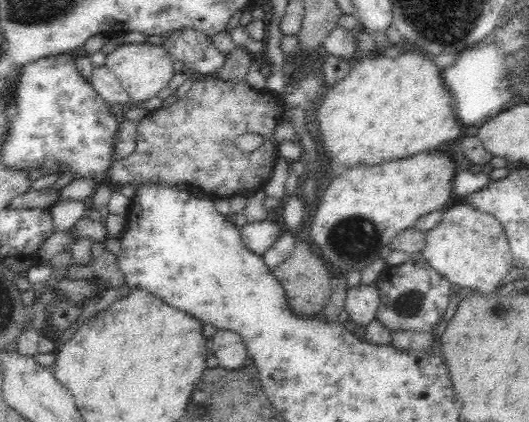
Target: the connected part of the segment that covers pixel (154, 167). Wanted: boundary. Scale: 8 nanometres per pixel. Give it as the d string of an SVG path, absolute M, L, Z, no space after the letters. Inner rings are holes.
M217 74L208 75L208 78L205 80L196 80L192 83L190 90L187 95L175 102L173 105L169 107L160 107L159 109L155 109L152 112L149 112L145 117L141 119L140 122L137 123L137 137L136 137L136 148L135 150L125 158L115 158L115 160L111 163L109 171L109 178L113 182L117 182L117 184L131 184L133 186L137 186L139 184L145 184L145 182L158 182L159 184L171 184L177 185L179 183L187 183L187 184L195 184L195 186L199 186L199 188L203 188L205 190L207 196L213 198L222 198L229 197L234 195L243 195L244 193L257 190L259 188L263 188L266 182L271 178L273 174L273 167L275 164L276 156L276 144L272 143L271 136L275 132L275 128L282 123L282 117L284 115L285 109L283 108L283 103L279 103L275 94L267 93L267 91L257 91L255 89L251 89L249 85L247 85L247 81L243 79L238 83L229 83L229 81L223 81L223 79L219 79ZM247 132L255 132L255 134L261 134L263 138L265 138L265 144L261 146L261 148L257 148L257 150L253 150L251 154L243 154L239 148L237 148L237 144L235 144L235 140L241 136L241 134L247 134Z

